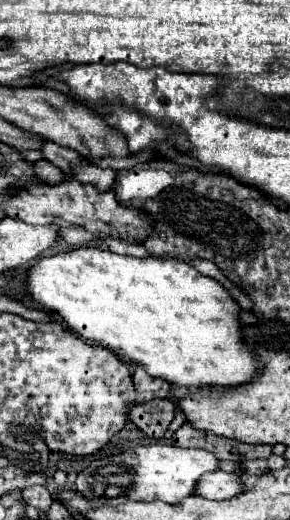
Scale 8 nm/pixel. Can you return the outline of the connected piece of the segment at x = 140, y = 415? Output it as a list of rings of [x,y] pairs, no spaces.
[[[152,399],[130,409],[132,423],[148,437],[162,439],[170,421],[174,419],[174,403],[170,399]]]

